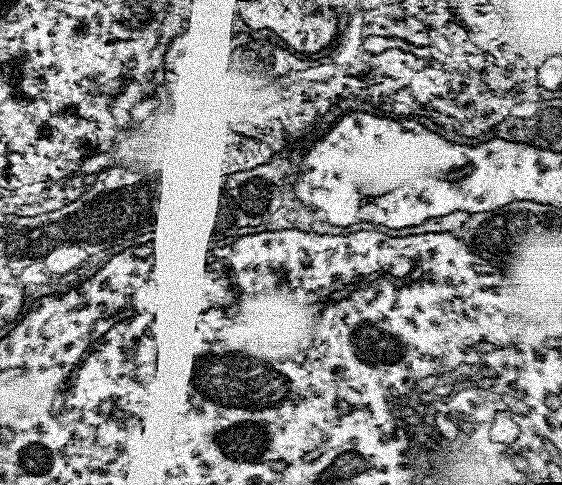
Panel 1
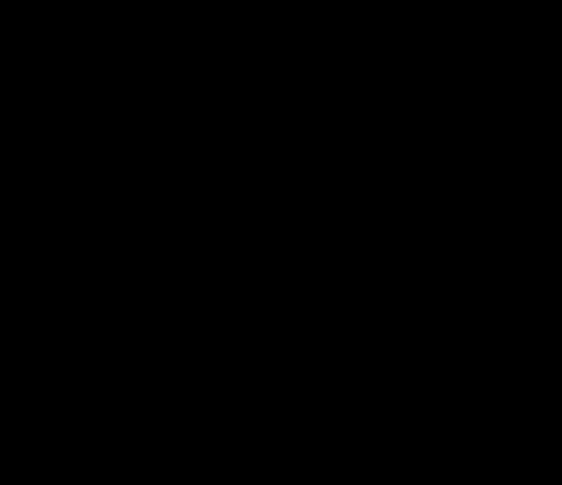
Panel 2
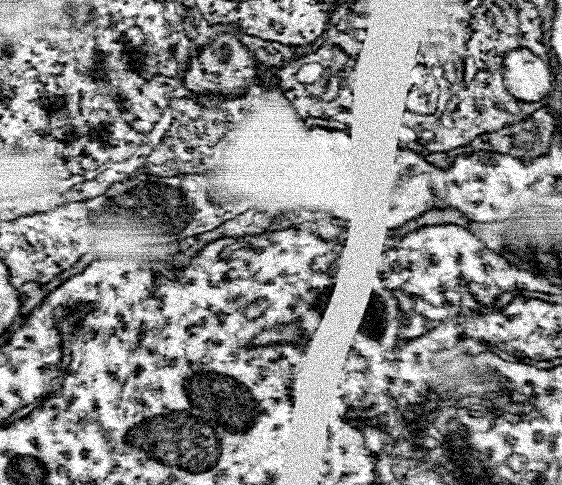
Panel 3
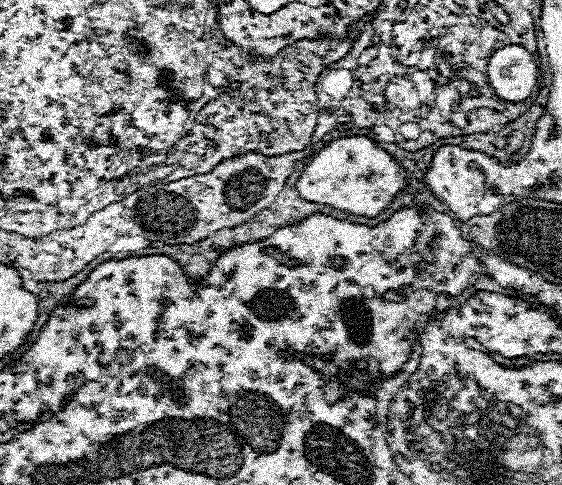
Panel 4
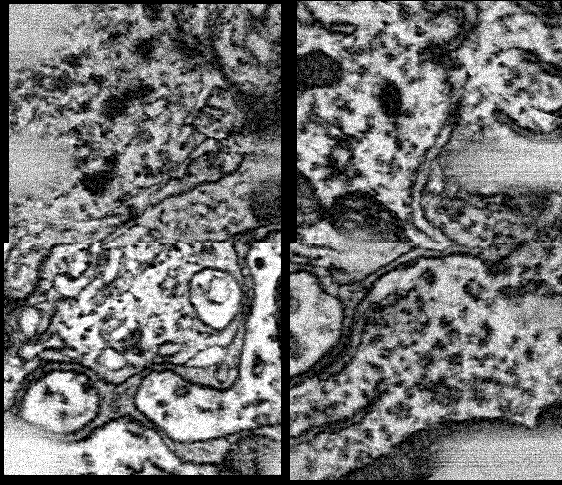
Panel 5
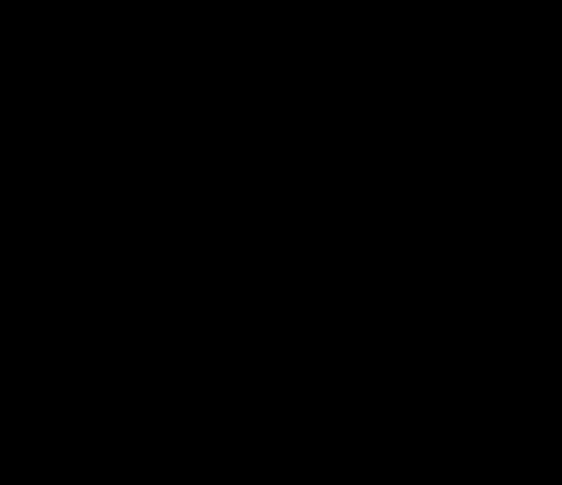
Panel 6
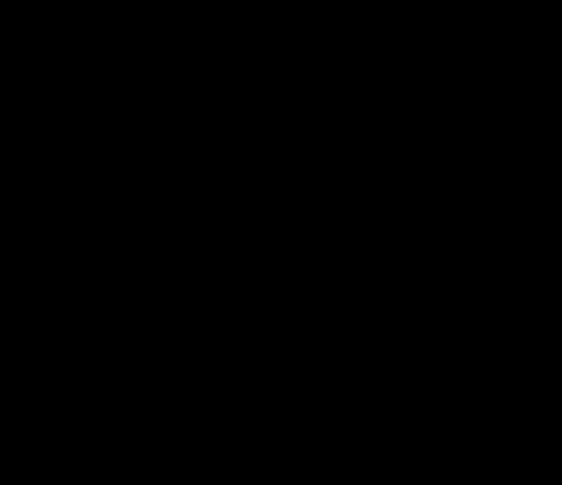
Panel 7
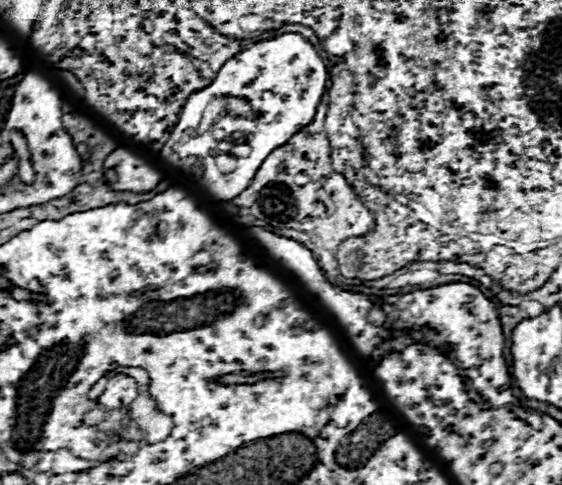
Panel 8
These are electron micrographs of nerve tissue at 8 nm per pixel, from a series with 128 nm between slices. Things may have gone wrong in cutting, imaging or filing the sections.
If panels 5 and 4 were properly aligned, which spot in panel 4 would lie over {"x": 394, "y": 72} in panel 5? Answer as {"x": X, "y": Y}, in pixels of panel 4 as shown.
{"x": 367, "y": 308}

